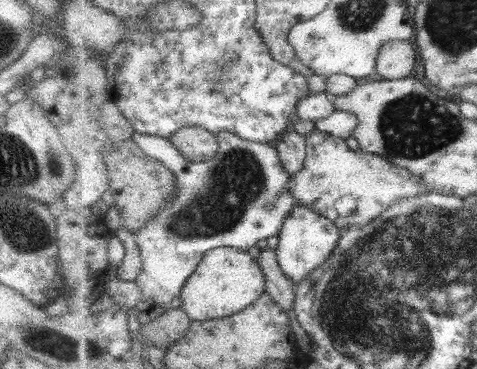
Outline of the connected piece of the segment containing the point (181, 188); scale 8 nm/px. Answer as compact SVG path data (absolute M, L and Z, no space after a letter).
M225 131L218 136L220 148L217 155L209 161L197 163L187 160L170 139L135 132L132 140L146 154L165 164L177 177L175 198L171 198L149 224L135 233L143 255L143 268L136 281L143 289L143 300L135 307L136 315L140 325L149 325L161 315L181 308L181 291L209 250L233 247L247 251L249 247L255 247L261 239L278 236L298 201L287 189L291 174L281 162L277 149L271 145L246 141L237 134Z

